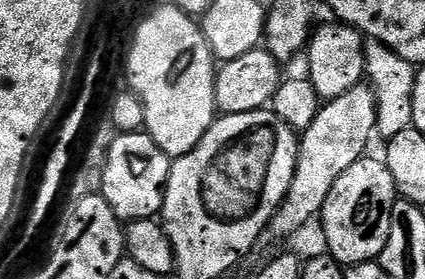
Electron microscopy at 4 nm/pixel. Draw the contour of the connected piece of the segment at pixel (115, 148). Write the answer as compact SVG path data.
M146 131L116 135L113 146L109 146L101 194L120 222L149 220L162 213L163 192L167 189L172 163L172 157L167 156Z

